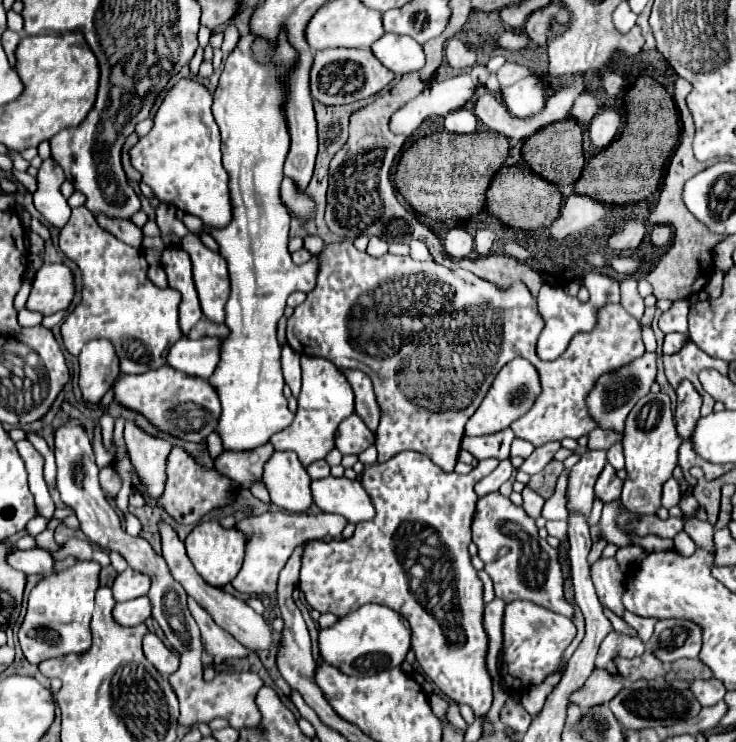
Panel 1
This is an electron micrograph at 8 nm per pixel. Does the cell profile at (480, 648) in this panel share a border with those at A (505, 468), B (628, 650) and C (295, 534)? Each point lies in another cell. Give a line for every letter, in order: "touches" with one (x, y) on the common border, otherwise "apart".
A: touches (483, 478)
B: apart
C: touches (312, 538)

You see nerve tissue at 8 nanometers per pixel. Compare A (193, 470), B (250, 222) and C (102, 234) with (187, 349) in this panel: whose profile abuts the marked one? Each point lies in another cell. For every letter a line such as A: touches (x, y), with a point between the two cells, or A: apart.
A: apart
B: touches (218, 359)
C: touches (170, 348)

